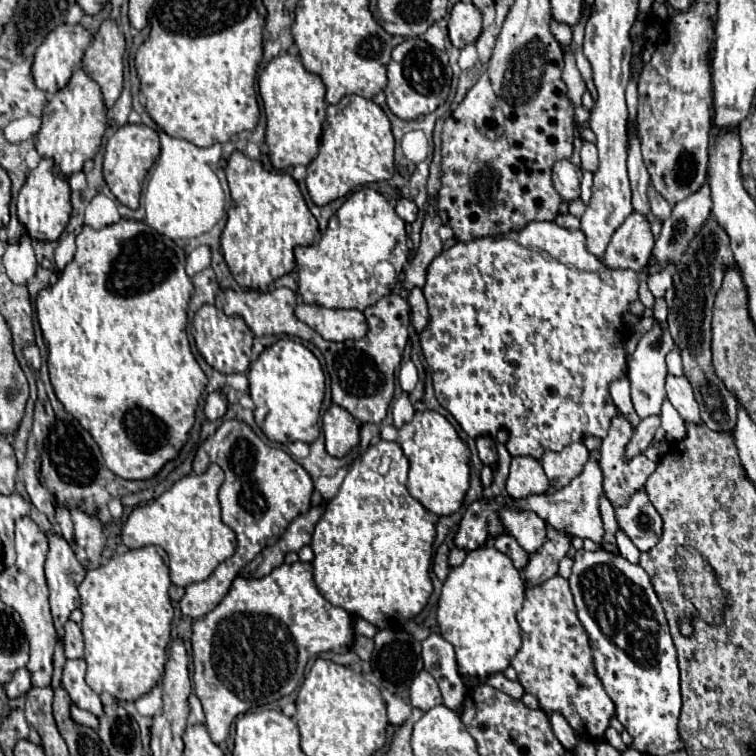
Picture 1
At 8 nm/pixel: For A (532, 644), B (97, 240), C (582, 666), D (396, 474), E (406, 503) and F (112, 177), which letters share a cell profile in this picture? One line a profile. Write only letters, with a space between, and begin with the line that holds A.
A C
B
D E
F

